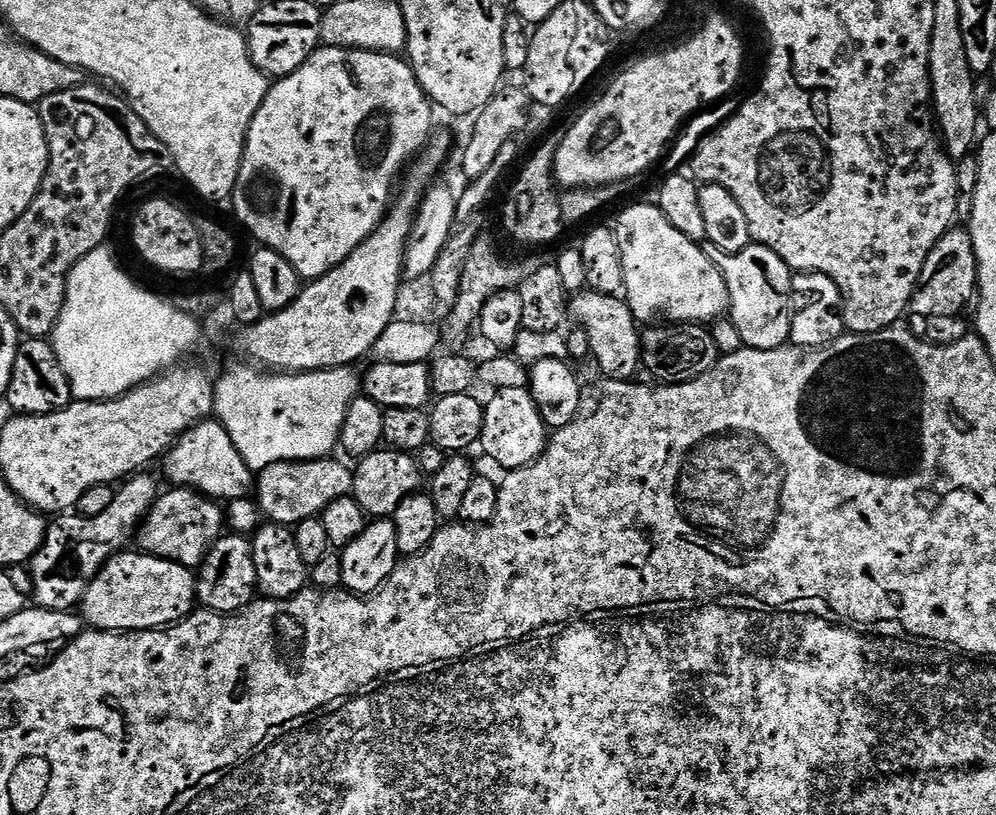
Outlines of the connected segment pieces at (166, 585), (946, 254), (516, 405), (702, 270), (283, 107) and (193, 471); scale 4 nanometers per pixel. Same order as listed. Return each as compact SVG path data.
M121 550L105 560L85 586L84 596L81 597L78 605L79 615L85 625L97 632L151 632L178 624L191 616L198 604L193 569L184 568L178 562L150 556L139 550L128 551Z
M956 226L949 229L946 235L935 244L934 250L927 255L916 288L912 292L912 300L909 304L912 314L942 318L952 315L954 310L962 304L973 301L977 291L976 255L973 250L973 240L967 229L958 228Z
M527 387L522 389L502 389L493 391L492 397L484 404L484 421L482 432L478 441L479 447L484 447L484 452L496 464L501 464L504 470L524 468L544 453L546 443L546 425L540 412L532 400L532 394Z
M655 203L632 204L614 223L618 254L624 279L623 295L632 315L640 322L652 322L656 315L665 316L665 321L706 324L725 315L728 307L728 291L721 272L717 270L703 247L670 226L666 214Z
M317 47L309 60L301 68L294 70L294 74L279 77L269 87L264 101L258 106L248 124L248 136L244 139L244 153L240 158L238 178L230 197L233 214L240 219L241 226L256 239L256 242L282 254L282 258L286 258L286 262L290 262L290 266L294 266L294 270L305 281L317 280L332 268L338 267L384 219L394 196L392 183L395 182L396 175L397 180L401 175L400 167L404 163L407 165L425 147L430 138L428 131L432 128L432 112L434 113L434 105L422 90L407 59L390 53L369 52L366 49Z
M205 418L185 429L162 456L164 476L172 486L192 488L217 502L251 497L254 492L254 472L238 454L230 434L215 418Z

